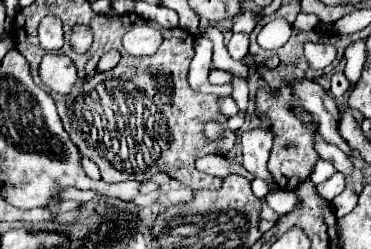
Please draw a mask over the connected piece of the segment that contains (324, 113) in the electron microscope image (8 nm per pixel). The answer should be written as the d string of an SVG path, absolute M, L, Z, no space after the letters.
M308 78L292 80L292 90L294 90L296 98L300 100L302 108L306 108L314 116L314 120L318 122L318 134L326 142L336 144L340 150L344 150L350 156L352 148L338 134L338 118L340 118L340 112L336 108L334 98L328 96L328 92L318 82L308 80Z

